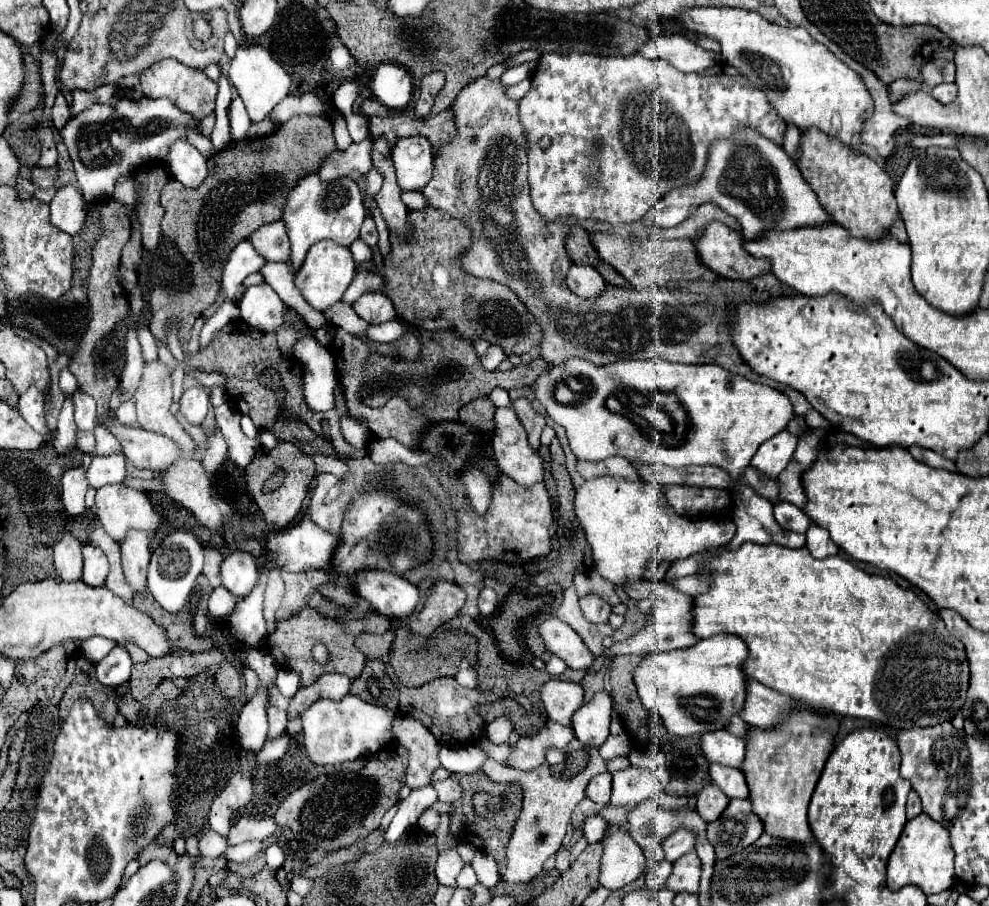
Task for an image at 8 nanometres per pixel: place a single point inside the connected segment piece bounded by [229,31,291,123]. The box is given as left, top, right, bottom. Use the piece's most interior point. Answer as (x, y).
(261, 82)

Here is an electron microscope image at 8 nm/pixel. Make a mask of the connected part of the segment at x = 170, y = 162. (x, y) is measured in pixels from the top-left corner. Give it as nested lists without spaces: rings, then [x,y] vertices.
[[[187,141],[175,143],[175,147],[171,147],[165,157],[165,169],[185,187],[199,187],[207,177],[205,157]]]

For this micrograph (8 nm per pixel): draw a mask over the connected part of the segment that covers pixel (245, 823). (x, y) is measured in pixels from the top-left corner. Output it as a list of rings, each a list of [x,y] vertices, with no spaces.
[[[241,817],[237,819],[233,825],[231,825],[231,831],[227,835],[227,843],[233,847],[233,845],[239,845],[239,843],[245,843],[249,839],[267,839],[271,833],[275,831],[275,823],[273,819],[253,819],[253,817]]]

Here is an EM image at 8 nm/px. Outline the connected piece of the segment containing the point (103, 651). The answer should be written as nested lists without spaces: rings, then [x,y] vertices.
[[[93,637],[93,639],[87,639],[87,641],[81,643],[81,653],[83,653],[85,659],[97,663],[97,661],[101,661],[113,647],[115,647],[113,641],[103,639],[103,637]]]

